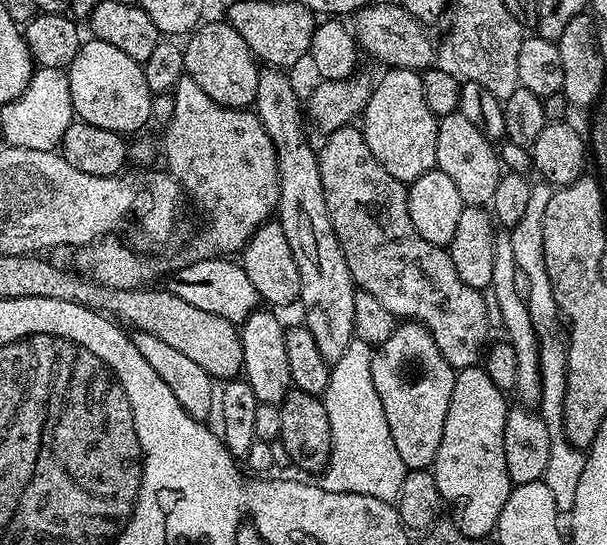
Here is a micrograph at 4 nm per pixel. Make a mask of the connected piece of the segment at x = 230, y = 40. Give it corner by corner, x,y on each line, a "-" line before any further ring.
227,20
201,24
187,41
188,45
183,46
184,72
198,83
198,87
202,87
202,91
206,91
206,95
210,95
210,99
214,99
214,103
231,109
255,106
261,66
250,47
246,47
246,39
242,39

